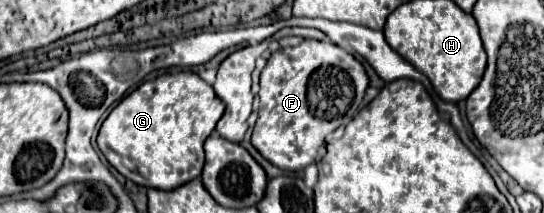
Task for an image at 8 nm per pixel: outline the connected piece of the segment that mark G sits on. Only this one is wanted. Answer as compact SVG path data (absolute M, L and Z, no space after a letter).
M192 71L164 73L154 81L144 81L112 109L98 133L98 147L108 163L130 181L154 189L176 189L178 185L200 177L204 165L204 141L210 137L222 115L224 103L202 77Z

